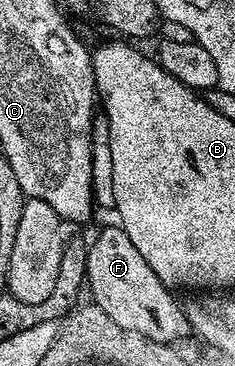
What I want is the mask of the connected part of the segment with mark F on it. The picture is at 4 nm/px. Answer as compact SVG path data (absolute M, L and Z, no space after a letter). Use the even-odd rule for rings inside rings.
M112 224L107 226L87 247L87 280L86 289L91 289L90 301L99 306L114 324L129 332L139 333L143 337L172 339L176 334L183 334L187 330L191 321L187 318L186 309L174 298L176 295L167 287L164 282L157 280L157 272L145 264L141 252L133 248L133 240L125 236L122 226Z

